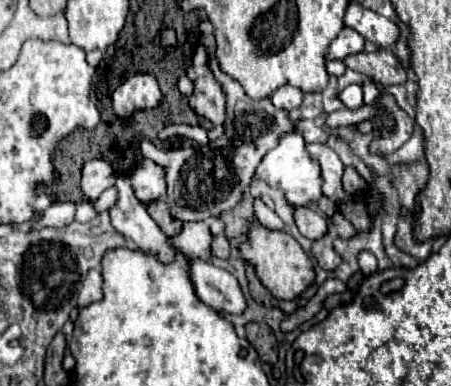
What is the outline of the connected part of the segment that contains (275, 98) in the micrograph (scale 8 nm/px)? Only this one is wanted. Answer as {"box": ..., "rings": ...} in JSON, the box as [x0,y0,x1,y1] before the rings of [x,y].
{"box":[270,85,304,111],"rings":[[[282,85],[282,87],[278,87],[278,89],[272,93],[270,101],[272,101],[272,105],[274,105],[276,109],[292,111],[292,109],[296,109],[296,107],[302,103],[302,97],[304,97],[304,93],[302,93],[300,89],[296,89],[296,87],[292,87],[292,85]]]}

